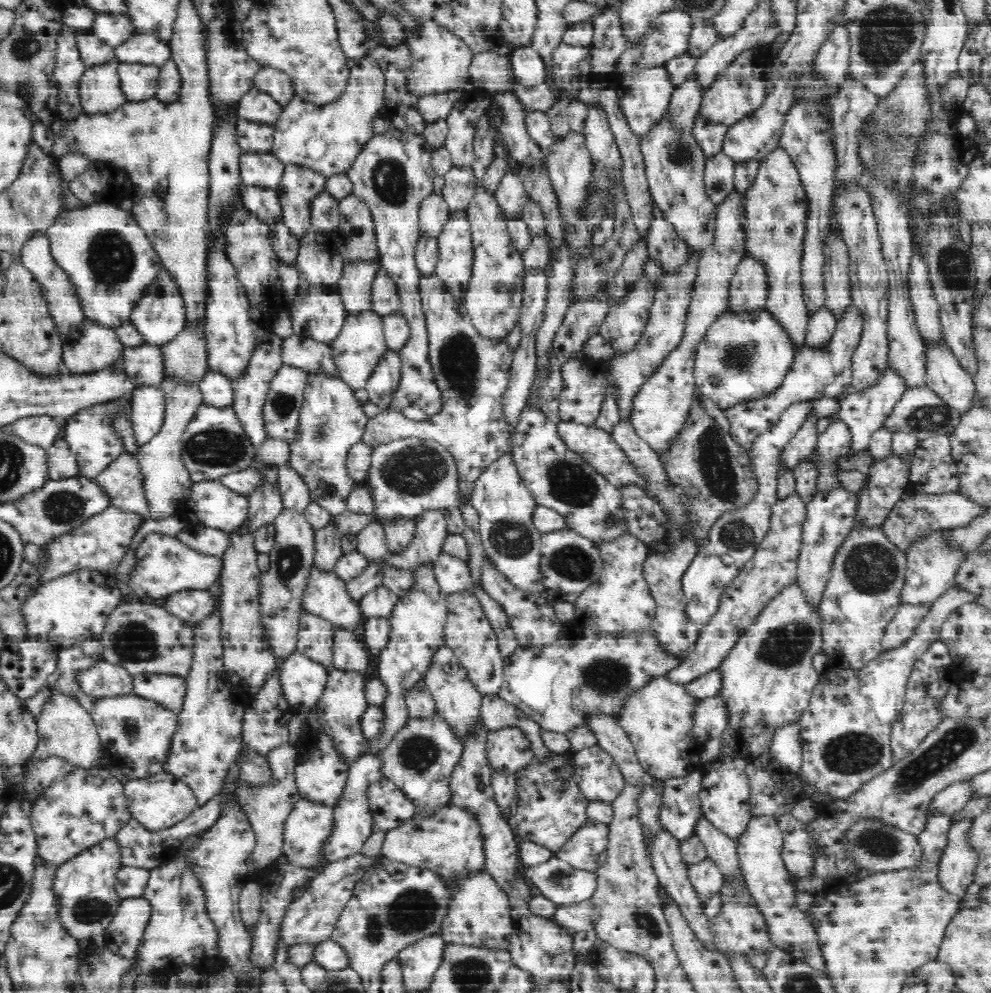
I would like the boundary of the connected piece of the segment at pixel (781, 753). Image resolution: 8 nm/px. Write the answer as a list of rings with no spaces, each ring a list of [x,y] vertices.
[[[798,723],[778,728],[775,731],[775,736],[772,736],[772,744],[768,746],[773,760],[796,774],[799,772],[803,759],[802,749],[802,737]]]

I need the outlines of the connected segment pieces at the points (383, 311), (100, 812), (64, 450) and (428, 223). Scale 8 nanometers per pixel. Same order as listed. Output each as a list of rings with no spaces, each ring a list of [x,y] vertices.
[[[380,268],[374,277],[371,299],[372,311],[381,318],[400,313],[400,297],[396,283],[382,268]]]
[[[77,767],[72,775],[56,780],[56,783],[50,784],[44,790],[44,795],[32,804],[30,812],[39,859],[56,865],[61,865],[106,837],[116,836],[132,817],[128,811],[123,783],[108,768],[102,767]]]
[[[62,437],[47,448],[47,459],[48,476],[52,480],[68,479],[79,474],[77,457]]]
[[[430,194],[420,206],[419,223],[422,236],[434,237],[442,232],[451,211],[441,194]]]

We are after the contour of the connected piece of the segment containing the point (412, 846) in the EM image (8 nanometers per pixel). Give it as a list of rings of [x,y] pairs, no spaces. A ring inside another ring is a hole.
[[[446,806],[431,815],[414,815],[398,828],[386,831],[381,856],[412,867],[428,868],[443,880],[448,891],[455,888],[460,876],[485,870],[484,837],[475,816],[466,809]]]

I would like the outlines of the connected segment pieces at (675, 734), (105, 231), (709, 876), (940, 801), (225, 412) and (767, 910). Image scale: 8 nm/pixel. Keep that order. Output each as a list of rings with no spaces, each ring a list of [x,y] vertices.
[[[664,675],[648,680],[632,692],[614,716],[621,730],[628,735],[637,759],[650,779],[675,779],[700,770],[702,745],[689,736],[696,704],[696,700],[687,694],[685,685],[676,684]]]
[[[92,204],[84,206],[83,209],[64,208],[44,234],[49,238],[53,259],[67,274],[67,279],[75,288],[75,294],[79,298],[85,319],[100,327],[115,330],[128,323],[136,301],[145,295],[162,268],[161,258],[135,217],[118,205]]]
[[[708,857],[700,860],[698,864],[688,864],[687,873],[692,886],[701,898],[702,905],[706,900],[710,900],[718,890],[721,890],[724,884],[719,868]]]
[[[971,780],[950,784],[944,791],[938,792],[932,800],[932,811],[952,818],[963,810],[972,796]]]
[[[200,404],[196,414],[184,431],[182,442],[182,460],[193,483],[219,480],[226,474],[246,470],[255,464],[256,448],[245,435],[239,418],[233,407],[216,408]]]
[[[751,816],[748,827],[736,842],[740,868],[747,889],[756,901],[756,907],[766,919],[772,943],[790,953],[801,964],[825,973],[826,959],[822,955],[816,930],[811,924],[810,917],[795,904],[795,887],[792,886],[788,870],[781,857],[783,842],[782,831],[776,818]]]

